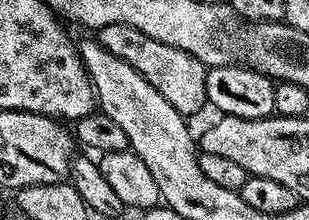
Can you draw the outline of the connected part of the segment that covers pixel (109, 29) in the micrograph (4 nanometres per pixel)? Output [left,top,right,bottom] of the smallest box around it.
[95,25,209,117]

